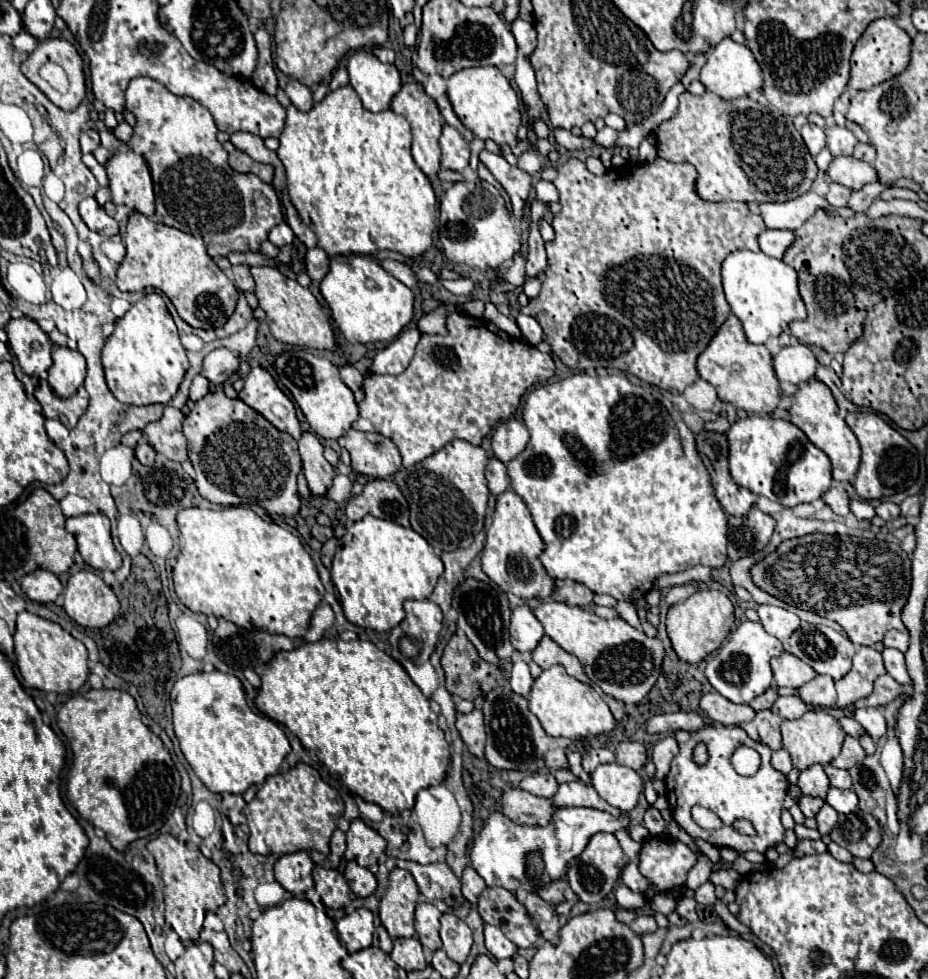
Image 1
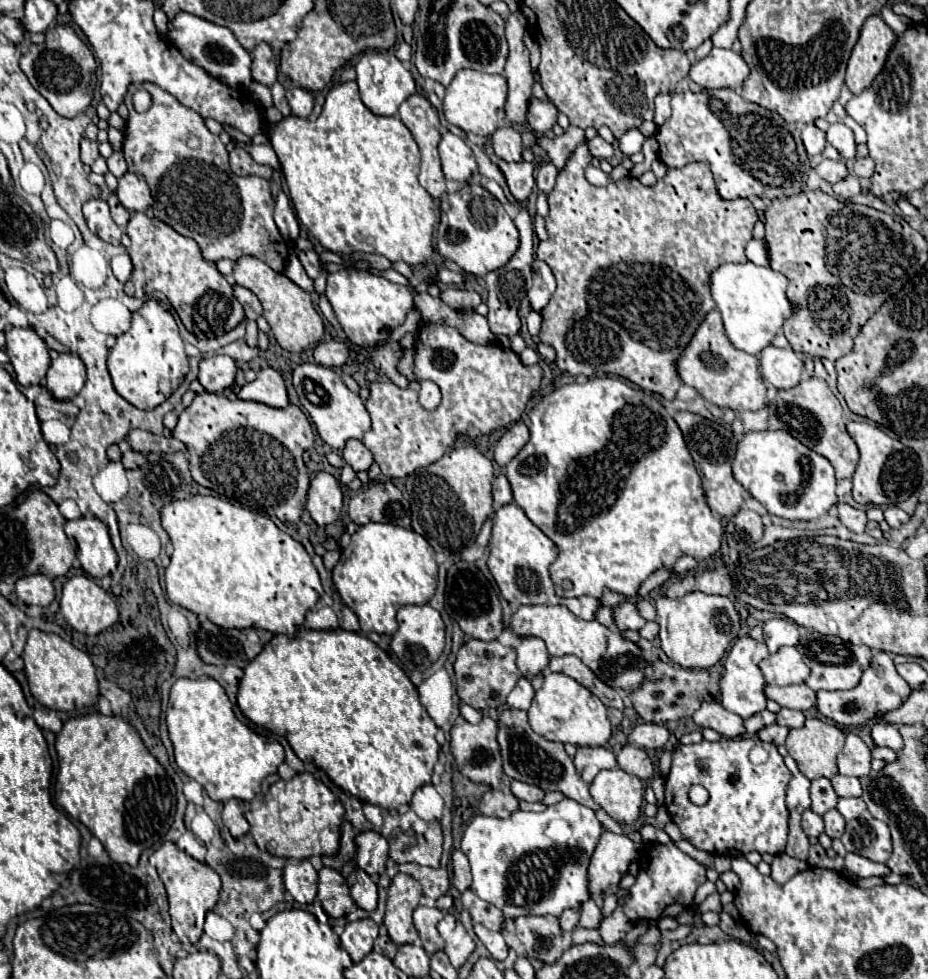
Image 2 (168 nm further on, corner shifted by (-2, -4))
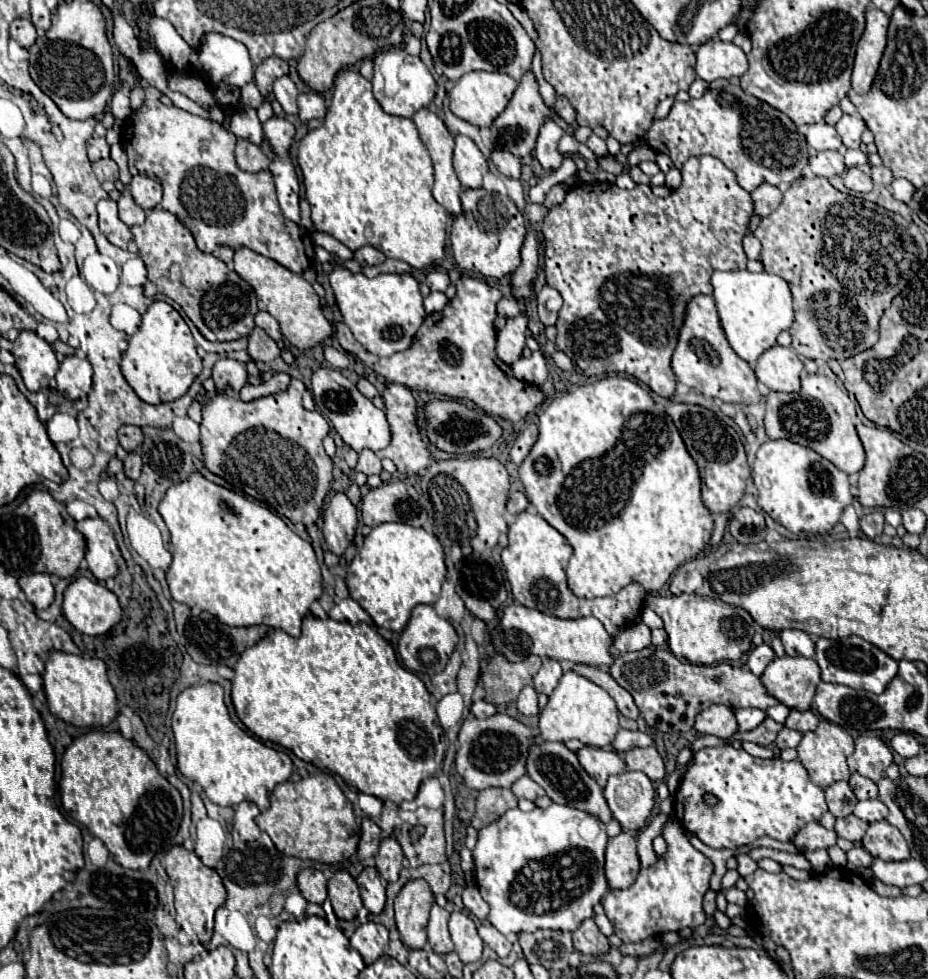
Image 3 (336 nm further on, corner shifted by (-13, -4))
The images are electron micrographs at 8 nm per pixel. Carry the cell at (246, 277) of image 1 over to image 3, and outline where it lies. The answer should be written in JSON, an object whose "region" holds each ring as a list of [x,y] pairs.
{"region":[[[258,311],[256,313],[256,325],[262,327],[274,341],[282,339],[282,333],[280,333],[280,327],[278,327],[278,321],[268,313],[268,311]]]}

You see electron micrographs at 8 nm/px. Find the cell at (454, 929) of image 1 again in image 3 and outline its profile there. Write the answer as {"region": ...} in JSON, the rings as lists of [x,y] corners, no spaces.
{"region":[[[464,913],[450,915],[450,935],[454,941],[454,951],[460,955],[462,963],[478,961],[482,955],[484,941],[480,939],[474,921]]]}

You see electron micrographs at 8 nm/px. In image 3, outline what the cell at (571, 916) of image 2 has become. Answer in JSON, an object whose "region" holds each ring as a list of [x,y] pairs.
{"region":[[[586,919],[574,931],[574,947],[586,955],[602,955],[610,949],[610,943],[604,937],[604,933],[598,929],[594,919]]]}

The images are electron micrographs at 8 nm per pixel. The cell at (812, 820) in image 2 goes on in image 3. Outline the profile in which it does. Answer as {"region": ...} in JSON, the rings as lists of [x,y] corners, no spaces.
{"region":[[[808,823],[796,835],[794,845],[800,849],[828,849],[830,845],[836,843],[836,837],[838,837],[836,831],[830,831],[820,823]]]}

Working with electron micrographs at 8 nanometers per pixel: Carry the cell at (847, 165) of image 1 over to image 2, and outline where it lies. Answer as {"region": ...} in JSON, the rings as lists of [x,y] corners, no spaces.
{"region":[[[823,159],[819,165],[813,165],[813,169],[815,169],[815,173],[817,173],[821,179],[825,179],[825,181],[829,181],[829,183],[837,183],[837,181],[841,181],[841,179],[847,177],[847,167],[845,167],[843,161]]]}

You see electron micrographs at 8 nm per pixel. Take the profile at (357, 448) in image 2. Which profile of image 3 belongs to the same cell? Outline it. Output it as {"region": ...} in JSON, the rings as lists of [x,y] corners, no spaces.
{"region":[[[364,449],[360,451],[358,455],[358,465],[356,465],[356,471],[358,473],[364,473],[364,475],[378,475],[382,471],[382,463],[378,459],[378,455],[370,449]]]}

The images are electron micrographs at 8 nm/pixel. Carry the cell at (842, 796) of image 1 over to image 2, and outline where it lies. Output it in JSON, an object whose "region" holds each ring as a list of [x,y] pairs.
{"region":[[[841,797],[839,803],[837,803],[837,811],[839,811],[847,821],[857,819],[865,809],[867,809],[867,805],[863,803],[863,799],[853,799],[853,797],[847,799],[847,797]]]}

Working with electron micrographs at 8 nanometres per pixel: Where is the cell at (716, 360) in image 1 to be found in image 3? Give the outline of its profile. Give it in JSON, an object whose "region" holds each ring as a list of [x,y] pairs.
{"region":[[[698,295],[690,301],[690,311],[686,313],[686,323],[682,325],[678,347],[672,355],[672,369],[678,383],[684,383],[706,397],[734,405],[754,405],[762,401],[752,365],[738,357],[736,351],[730,347],[726,333],[722,331],[716,303],[708,295]]]}

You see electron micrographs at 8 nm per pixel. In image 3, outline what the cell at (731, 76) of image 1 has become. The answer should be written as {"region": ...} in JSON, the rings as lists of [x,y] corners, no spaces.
{"region":[[[712,39],[700,45],[696,57],[696,75],[708,83],[714,79],[738,79],[748,71],[748,59],[734,43]]]}

